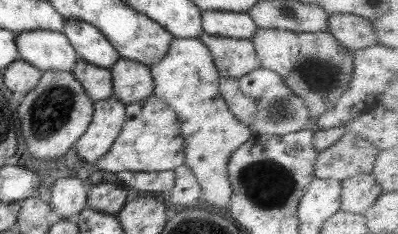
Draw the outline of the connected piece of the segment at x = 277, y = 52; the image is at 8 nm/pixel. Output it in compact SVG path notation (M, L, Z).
M256 27L250 38L260 67L280 75L287 88L303 99L314 129L320 114L329 110L336 98L347 90L353 72L353 57L327 31L318 33L296 33L279 29Z

